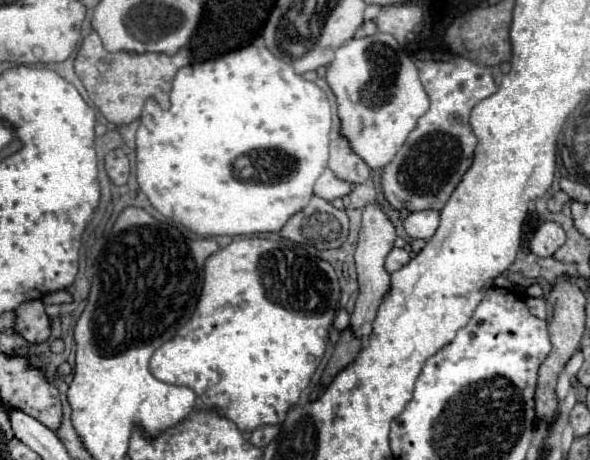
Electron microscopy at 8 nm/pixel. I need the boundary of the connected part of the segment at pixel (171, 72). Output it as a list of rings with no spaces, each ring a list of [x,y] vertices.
[[[90,33],[74,61],[74,71],[82,79],[88,97],[94,101],[98,111],[114,125],[126,125],[140,117],[142,105],[146,99],[154,97],[164,109],[170,105],[170,85],[176,75],[176,71],[190,63],[190,51],[184,47],[176,55],[164,55],[164,53],[144,53],[144,55],[132,55],[132,53],[108,53],[100,45],[100,37],[96,33]]]

